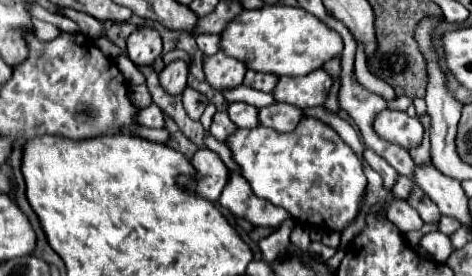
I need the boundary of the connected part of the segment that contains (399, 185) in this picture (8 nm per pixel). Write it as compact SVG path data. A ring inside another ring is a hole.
M398 176L396 184L392 186L392 194L396 198L408 198L408 194L410 194L410 180L406 176Z

